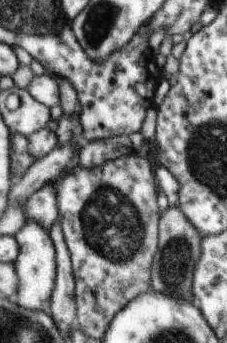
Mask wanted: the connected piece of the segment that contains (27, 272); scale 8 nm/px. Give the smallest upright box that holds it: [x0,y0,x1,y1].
[16,219,58,311]

